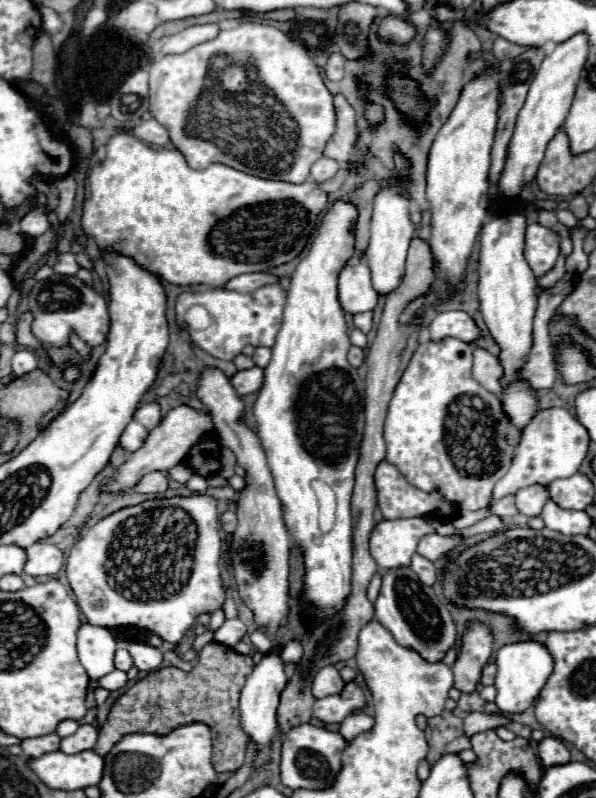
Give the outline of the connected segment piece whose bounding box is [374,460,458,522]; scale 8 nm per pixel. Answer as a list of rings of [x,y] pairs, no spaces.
[[[382,460],[376,468],[376,474],[374,474],[374,482],[376,482],[376,502],[378,502],[378,508],[382,512],[384,518],[388,520],[396,520],[396,518],[412,518],[412,516],[434,516],[442,522],[450,522],[456,518],[456,512],[458,512],[458,506],[450,500],[446,500],[438,490],[432,490],[432,492],[424,492],[416,486],[410,486],[408,480],[404,478],[404,474],[394,466],[390,464],[388,460]]]

